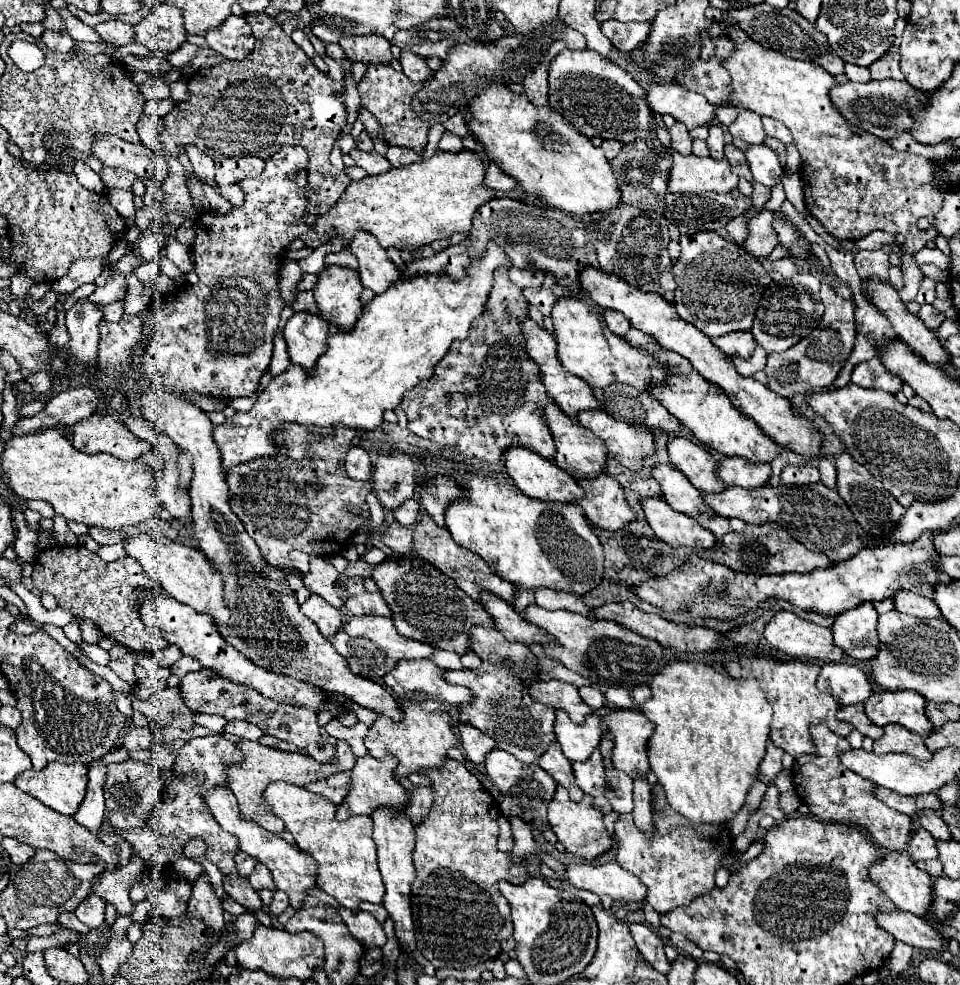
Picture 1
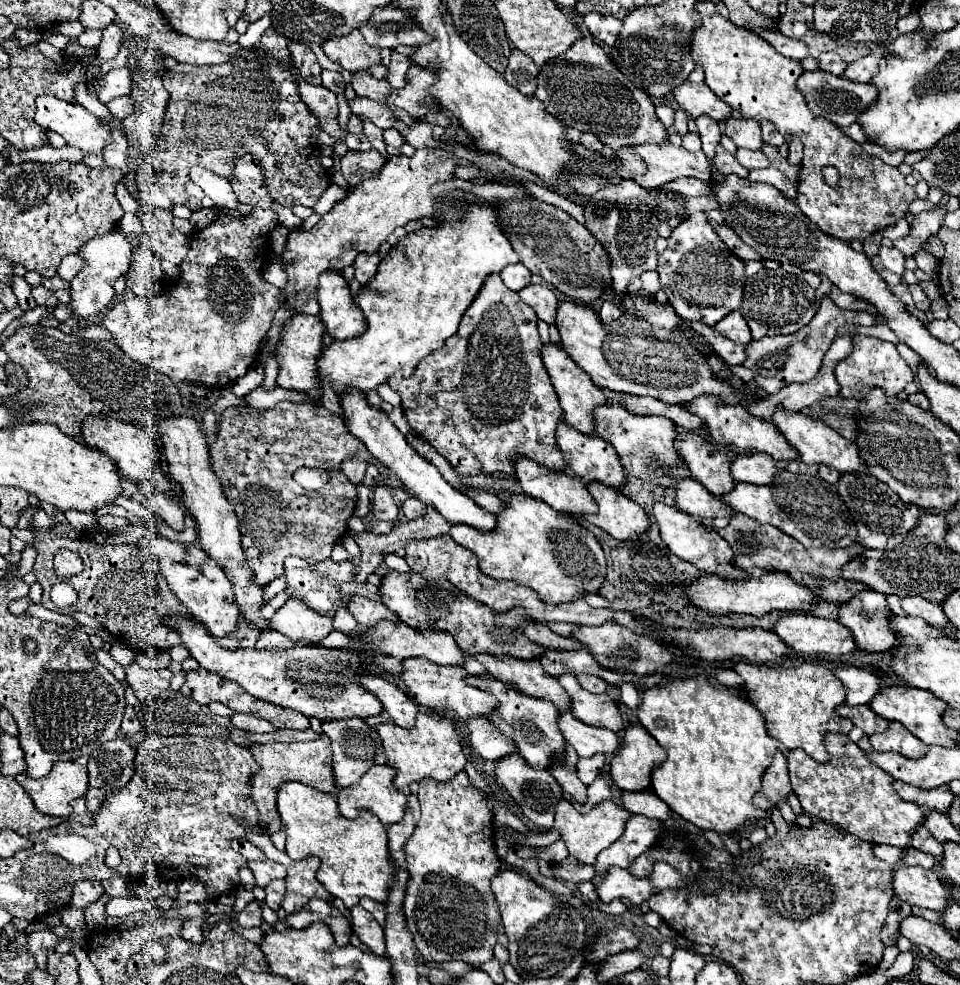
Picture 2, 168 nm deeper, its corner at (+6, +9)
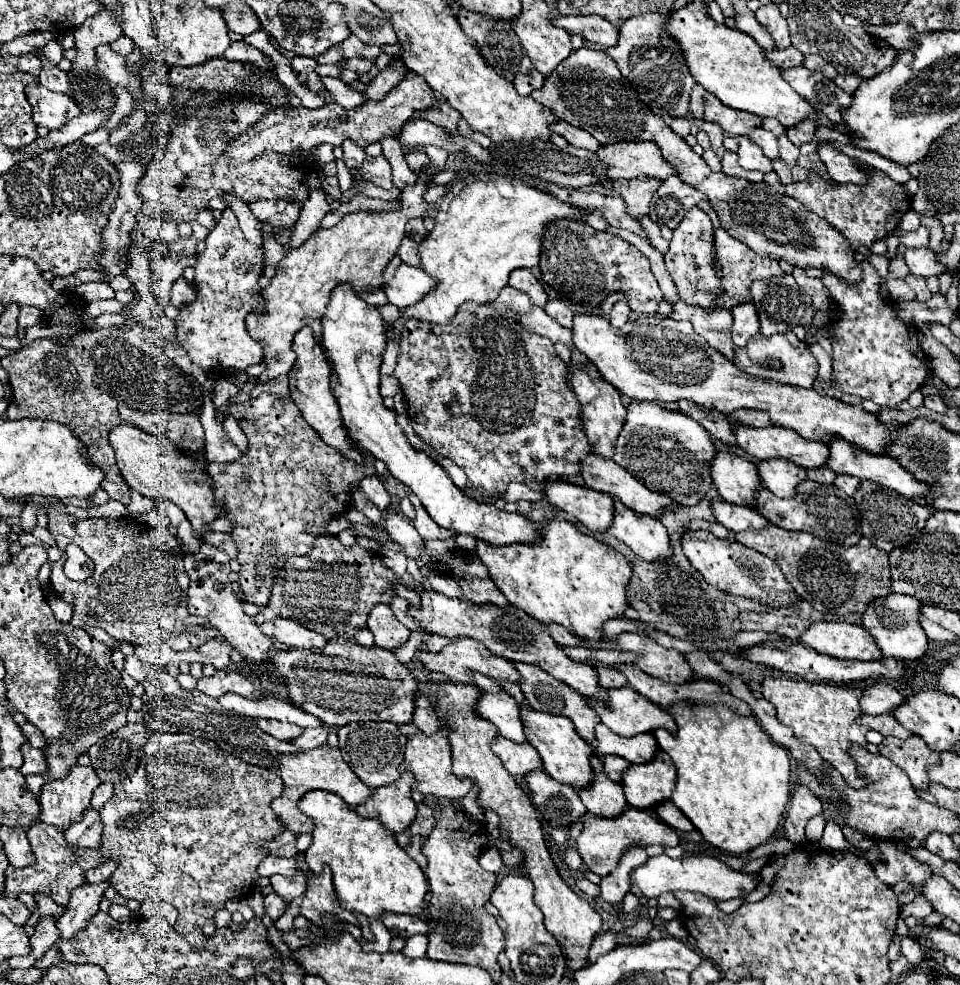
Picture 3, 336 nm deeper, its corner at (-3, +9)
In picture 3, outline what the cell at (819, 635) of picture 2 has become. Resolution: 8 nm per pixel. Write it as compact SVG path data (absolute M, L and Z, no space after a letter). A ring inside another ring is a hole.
M815 623L803 635L801 643L837 659L857 661L879 661L883 659L881 649L867 629L851 623Z

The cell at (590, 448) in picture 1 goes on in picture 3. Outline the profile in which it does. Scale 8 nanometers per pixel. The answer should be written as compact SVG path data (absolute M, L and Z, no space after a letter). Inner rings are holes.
M589 453L583 463L581 463L581 475L587 483L587 487L601 491L601 493L609 493L611 497L619 499L625 507L631 507L635 513L639 515L649 515L649 517L659 517L659 513L667 507L675 507L675 501L663 493L653 493L649 491L643 483L639 483L633 475L629 475L627 471L621 471L621 467L613 461L613 459L603 459L597 457L595 453Z

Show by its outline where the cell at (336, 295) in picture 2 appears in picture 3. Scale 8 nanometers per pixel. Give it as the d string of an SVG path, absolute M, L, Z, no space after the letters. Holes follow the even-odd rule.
M337 287L331 293L331 301L321 319L323 339L321 347L331 363L331 391L341 407L343 423L349 437L367 453L381 459L391 475L405 483L429 511L431 519L453 533L471 535L489 545L515 545L515 543L537 543L543 535L541 527L519 513L507 513L495 505L471 501L455 483L449 479L443 467L439 467L429 455L417 453L403 431L397 425L397 413L383 405L379 395L379 365L387 345L383 319L379 311L367 305L349 287Z

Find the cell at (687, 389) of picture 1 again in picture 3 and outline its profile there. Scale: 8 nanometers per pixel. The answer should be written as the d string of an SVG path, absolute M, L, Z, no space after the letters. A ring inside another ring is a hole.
M735 427L737 443L749 455L767 461L767 459L789 459L803 469L825 467L829 459L829 447L819 441L807 441L801 435L795 435L791 429L783 427Z

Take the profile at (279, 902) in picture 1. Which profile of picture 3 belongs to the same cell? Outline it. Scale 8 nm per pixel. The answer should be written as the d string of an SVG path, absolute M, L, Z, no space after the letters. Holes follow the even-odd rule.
M297 871L291 877L273 875L271 877L271 885L273 885L273 891L277 895L281 895L285 901L293 901L293 899L297 899L299 895L305 893L305 889L307 889L307 875L303 871Z

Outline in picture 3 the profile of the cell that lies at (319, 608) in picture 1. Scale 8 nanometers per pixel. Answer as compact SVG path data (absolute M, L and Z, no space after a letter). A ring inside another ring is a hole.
M275 619L273 625L275 625L273 639L283 645L311 649L311 647L325 647L325 643L327 643L327 641L323 641L323 635L305 629L303 625L295 623L293 619Z

